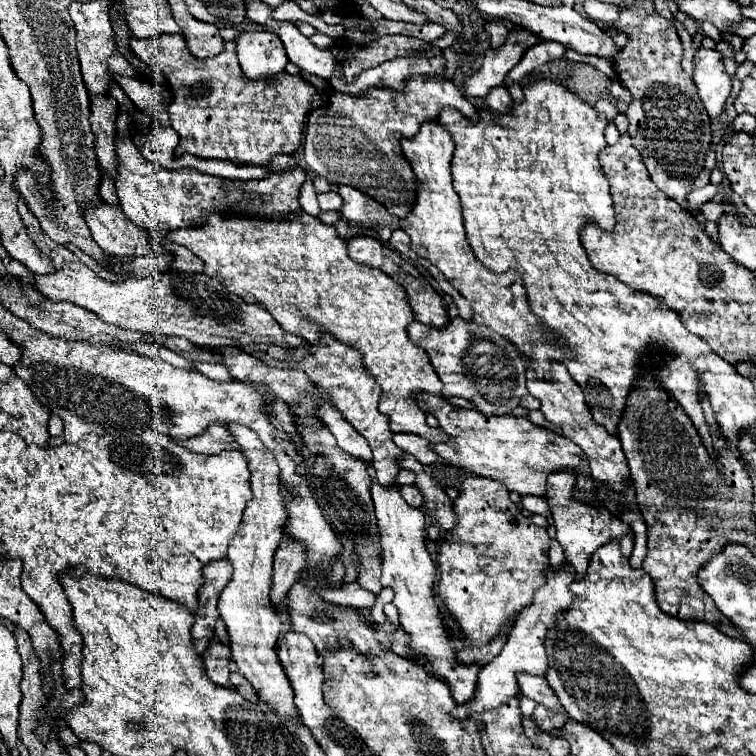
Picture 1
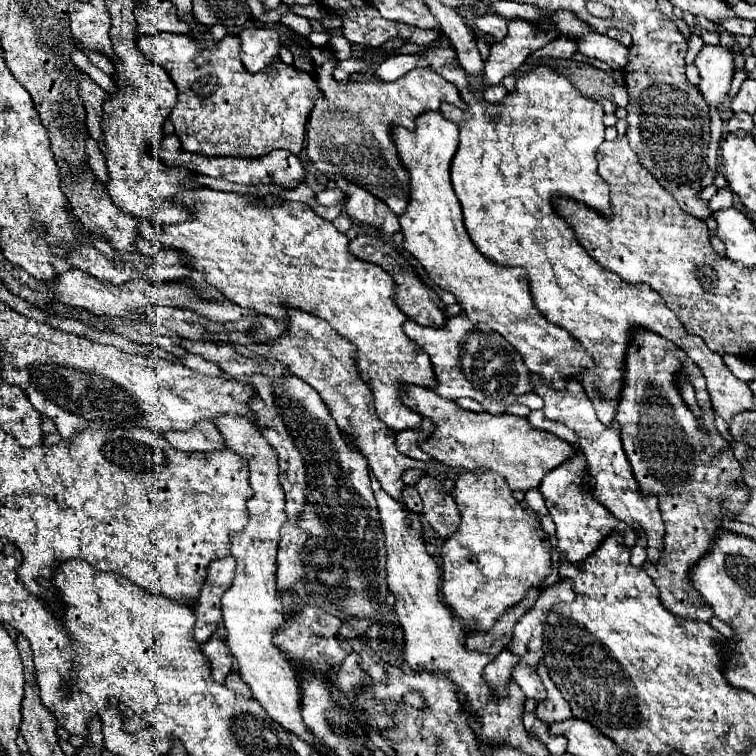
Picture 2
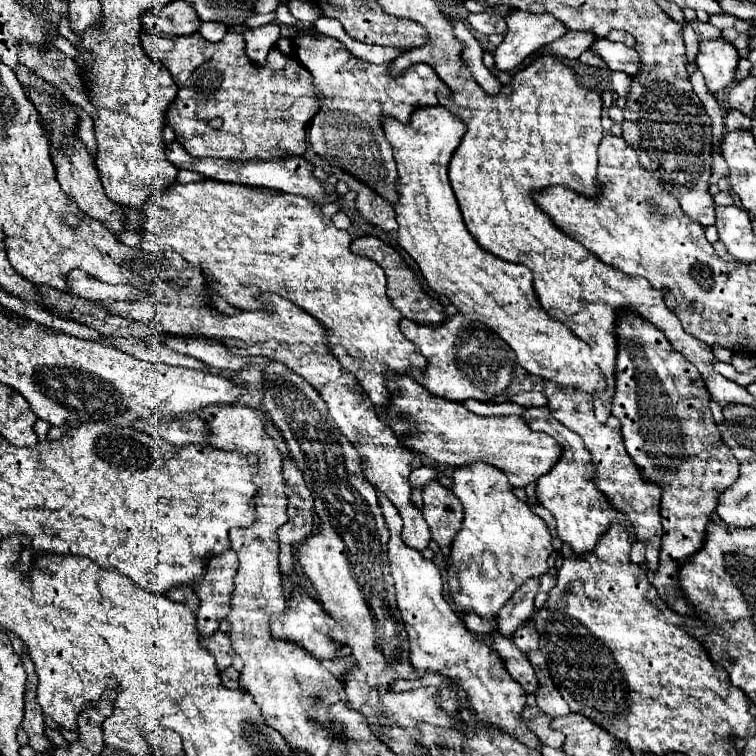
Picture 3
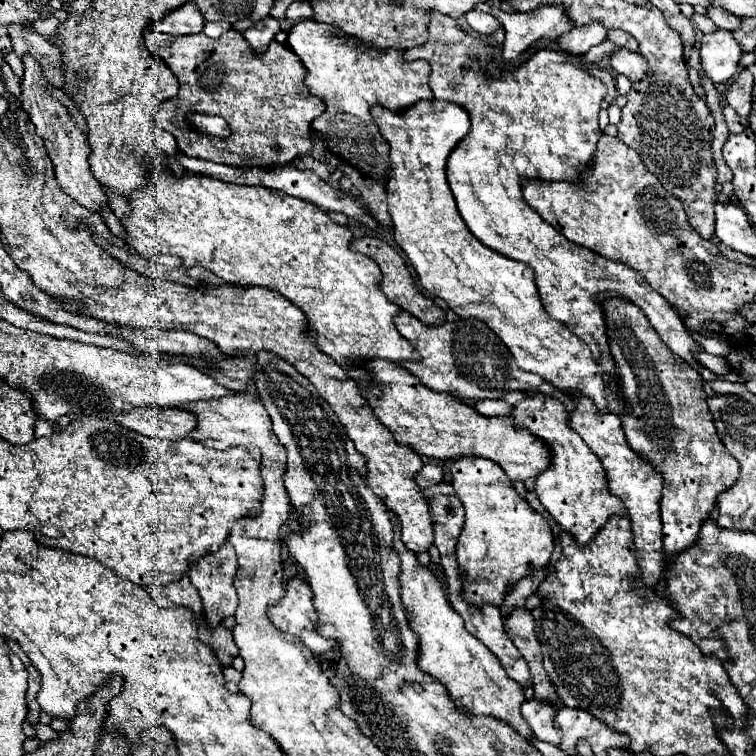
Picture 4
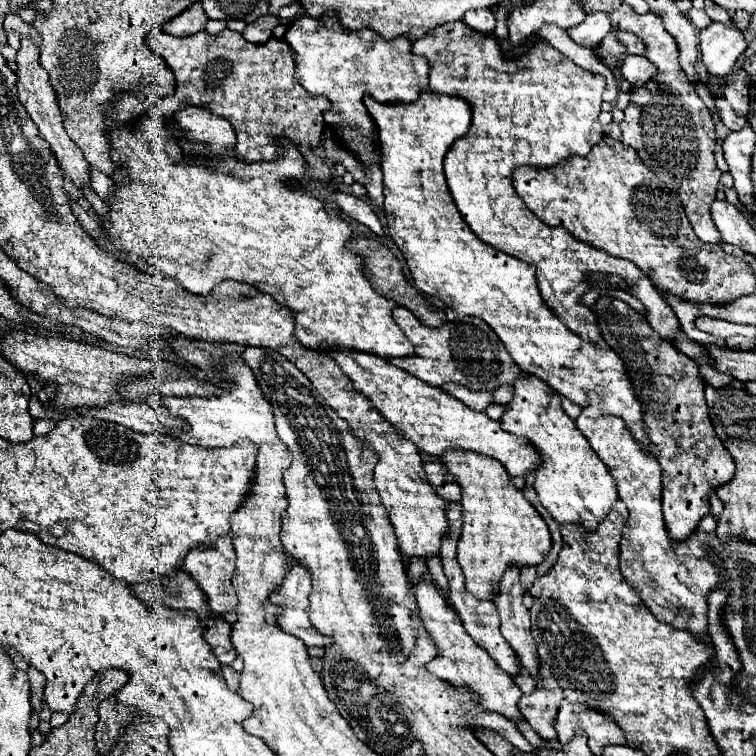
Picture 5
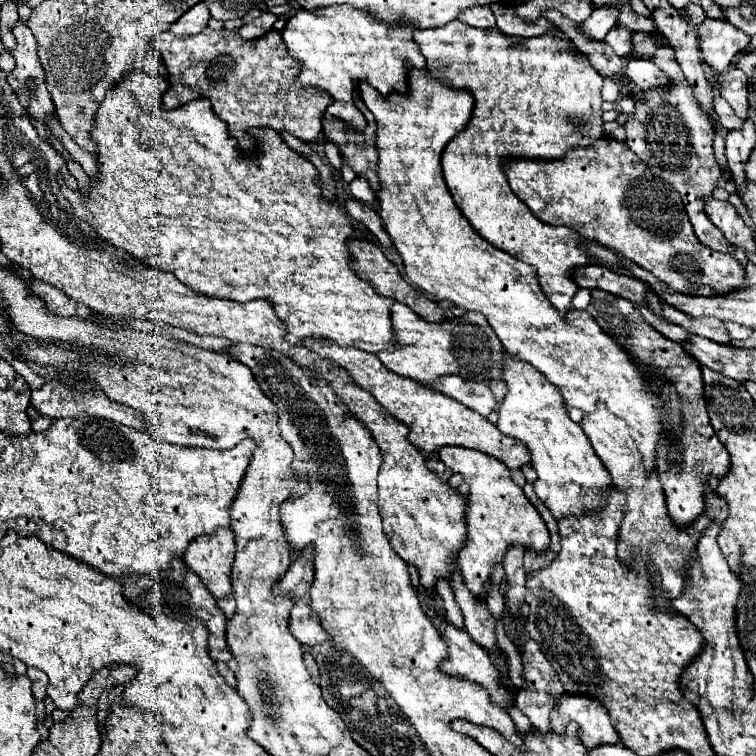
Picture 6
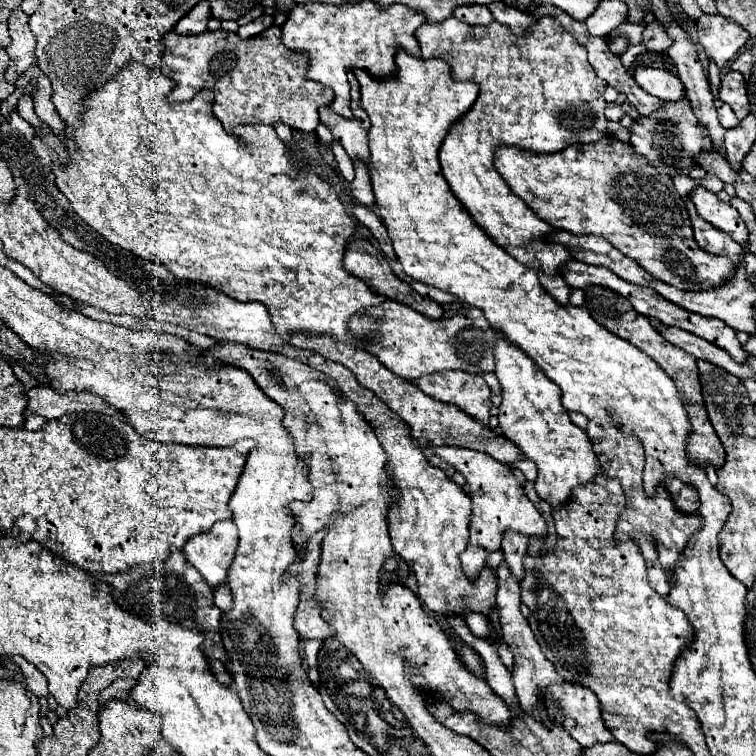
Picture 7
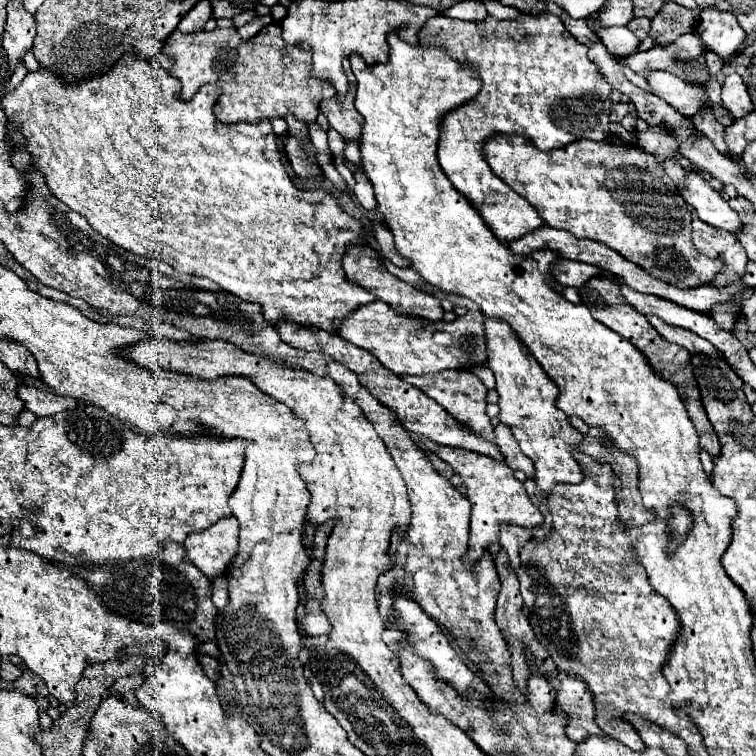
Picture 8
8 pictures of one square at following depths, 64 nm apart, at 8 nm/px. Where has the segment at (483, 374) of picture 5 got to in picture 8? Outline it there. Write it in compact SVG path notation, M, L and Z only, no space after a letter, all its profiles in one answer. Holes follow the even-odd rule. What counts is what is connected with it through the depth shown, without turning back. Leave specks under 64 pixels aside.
M372 300L370 304L360 306L348 318L344 318L338 334L344 340L374 354L380 364L394 374L420 376L428 372L486 364L482 312L476 306L472 306L464 316L456 318L454 322L420 322L416 318L396 314L382 300Z

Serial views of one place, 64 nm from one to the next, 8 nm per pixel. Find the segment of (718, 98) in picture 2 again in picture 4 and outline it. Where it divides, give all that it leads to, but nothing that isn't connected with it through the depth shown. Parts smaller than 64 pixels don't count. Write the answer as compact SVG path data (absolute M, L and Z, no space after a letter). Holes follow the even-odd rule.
M718 28L712 34L704 34L700 40L702 68L712 82L726 82L728 78L732 78L738 70L742 52L742 46L728 30Z

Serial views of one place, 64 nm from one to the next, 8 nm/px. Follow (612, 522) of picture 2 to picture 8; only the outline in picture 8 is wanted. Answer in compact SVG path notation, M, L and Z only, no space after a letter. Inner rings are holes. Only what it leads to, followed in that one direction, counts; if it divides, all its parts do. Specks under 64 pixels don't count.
M484 316L484 334L488 366L494 372L496 392L500 396L498 418L502 424L512 426L512 434L518 440L522 452L534 462L538 488L550 494L556 484L582 482L584 472L574 460L574 452L578 452L580 440L584 436L568 424L566 414L556 410L556 384L544 374L544 370L540 370L540 364L536 358L532 358L530 350L520 342L508 322Z

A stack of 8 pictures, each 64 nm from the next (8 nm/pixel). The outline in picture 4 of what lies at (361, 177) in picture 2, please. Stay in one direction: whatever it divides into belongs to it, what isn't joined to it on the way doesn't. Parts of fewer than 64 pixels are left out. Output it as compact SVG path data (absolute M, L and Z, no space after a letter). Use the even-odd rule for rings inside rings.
M302 20L288 32L288 46L298 54L306 68L304 84L310 94L326 102L326 112L314 118L312 128L318 138L328 144L328 148L360 168L372 180L388 182L388 144L378 132L376 122L370 116L370 106L380 104L392 112L400 112L418 100L432 100L432 90L428 86L430 64L424 60L406 62L404 50L400 48L380 48L370 46L362 40L348 42L336 34L332 24L320 24L316 20ZM368 50L382 52L382 58L374 58Z

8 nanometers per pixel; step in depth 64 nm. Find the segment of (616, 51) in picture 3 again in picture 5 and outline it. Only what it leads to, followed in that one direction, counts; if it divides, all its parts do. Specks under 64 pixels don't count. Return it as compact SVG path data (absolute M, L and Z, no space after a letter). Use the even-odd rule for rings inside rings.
M626 56L620 64L620 70L624 80L628 80L632 86L642 86L656 76L656 66L646 56Z

